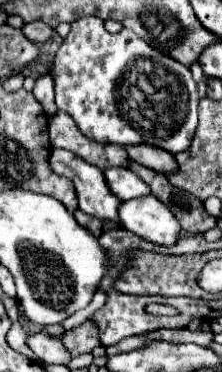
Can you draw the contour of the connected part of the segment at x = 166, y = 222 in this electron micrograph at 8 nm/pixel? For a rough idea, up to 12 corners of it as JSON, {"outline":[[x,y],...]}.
{"outline":[[153,195],[123,201],[119,221],[131,233],[173,245],[175,215]]}

